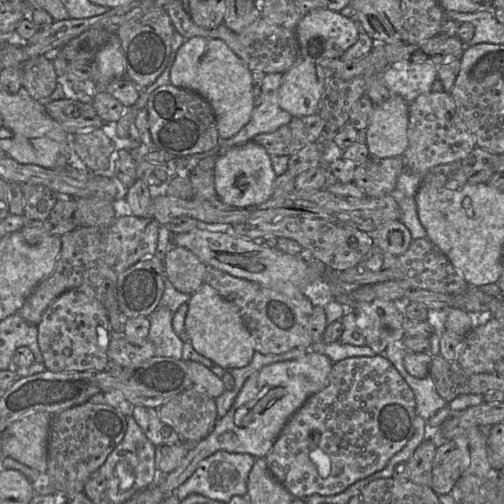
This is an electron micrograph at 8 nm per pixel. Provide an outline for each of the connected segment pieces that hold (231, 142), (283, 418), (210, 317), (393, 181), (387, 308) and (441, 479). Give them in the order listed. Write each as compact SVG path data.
M266 74L262 84L262 102L254 107L250 121L234 136L228 139L219 138L217 146L207 152L195 154L196 161L208 156L216 156L235 146L251 141L259 134L272 133L288 124L291 114L279 106L279 87L283 74Z
M307 352L304 356L264 366L250 376L239 391L232 407L224 417L217 420L211 433L197 442L193 449L189 450L177 469L166 475L158 475L158 485L164 498L174 494L175 490L183 484L196 470L200 461L217 451L230 453L247 453L255 458L266 457L276 439L280 435L290 417L308 400L328 385L333 362L325 355L316 352Z
M204 282L192 294L188 305L185 330L196 352L228 371L245 367L251 362L256 352L254 340L240 315L239 308L233 302L222 297L216 289Z
M370 156L354 173L354 182L367 197L391 195L404 169L402 157L378 158Z
M375 299L357 304L355 310L348 310L355 311L357 326L377 355L382 355L390 343L402 342L406 337L403 327L405 302Z
M466 438L444 441L436 448L430 487L437 495L451 493L469 463L470 453Z

